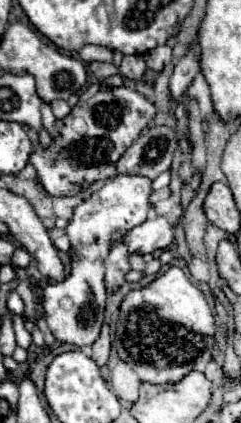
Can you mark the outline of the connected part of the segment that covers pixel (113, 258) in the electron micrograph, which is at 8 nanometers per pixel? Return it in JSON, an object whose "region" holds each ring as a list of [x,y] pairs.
{"region":[[[118,243],[112,247],[108,259],[106,259],[106,287],[116,289],[124,283],[124,275],[130,271],[128,265],[128,247],[126,243]]]}

